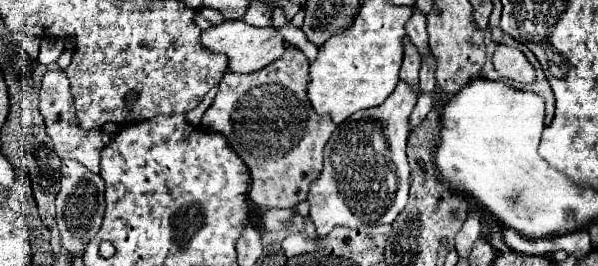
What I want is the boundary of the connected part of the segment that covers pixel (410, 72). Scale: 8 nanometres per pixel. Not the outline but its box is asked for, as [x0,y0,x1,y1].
[401,39,421,91]

